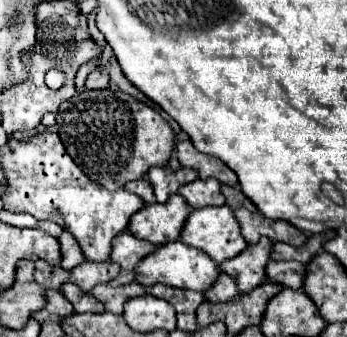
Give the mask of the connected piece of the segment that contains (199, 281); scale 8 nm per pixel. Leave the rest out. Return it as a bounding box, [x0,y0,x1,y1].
[137,240,219,292]

